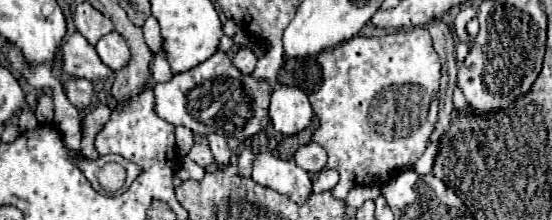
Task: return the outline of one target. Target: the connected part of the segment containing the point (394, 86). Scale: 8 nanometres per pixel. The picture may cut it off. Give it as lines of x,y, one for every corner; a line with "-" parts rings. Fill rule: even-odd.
415,28
411,32
375,38
353,36
335,48
323,50
317,60
323,70
323,82
319,90
309,94
313,112
319,118
313,142
325,148
329,156
327,168
335,168
341,174
341,180
333,188
333,196
345,200
347,192
357,184
385,184
397,172
411,168
429,144
439,110
441,64
429,32
425,28

